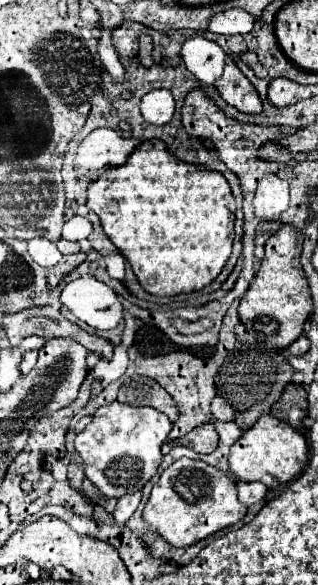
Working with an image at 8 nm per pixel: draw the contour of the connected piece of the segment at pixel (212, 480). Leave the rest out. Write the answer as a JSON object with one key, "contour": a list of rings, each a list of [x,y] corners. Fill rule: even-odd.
{"contour":[[[180,458],[172,466],[168,466],[162,472],[160,480],[154,484],[142,518],[170,546],[184,548],[240,522],[244,514],[246,506],[240,504],[236,496],[236,482],[202,460]]]}

